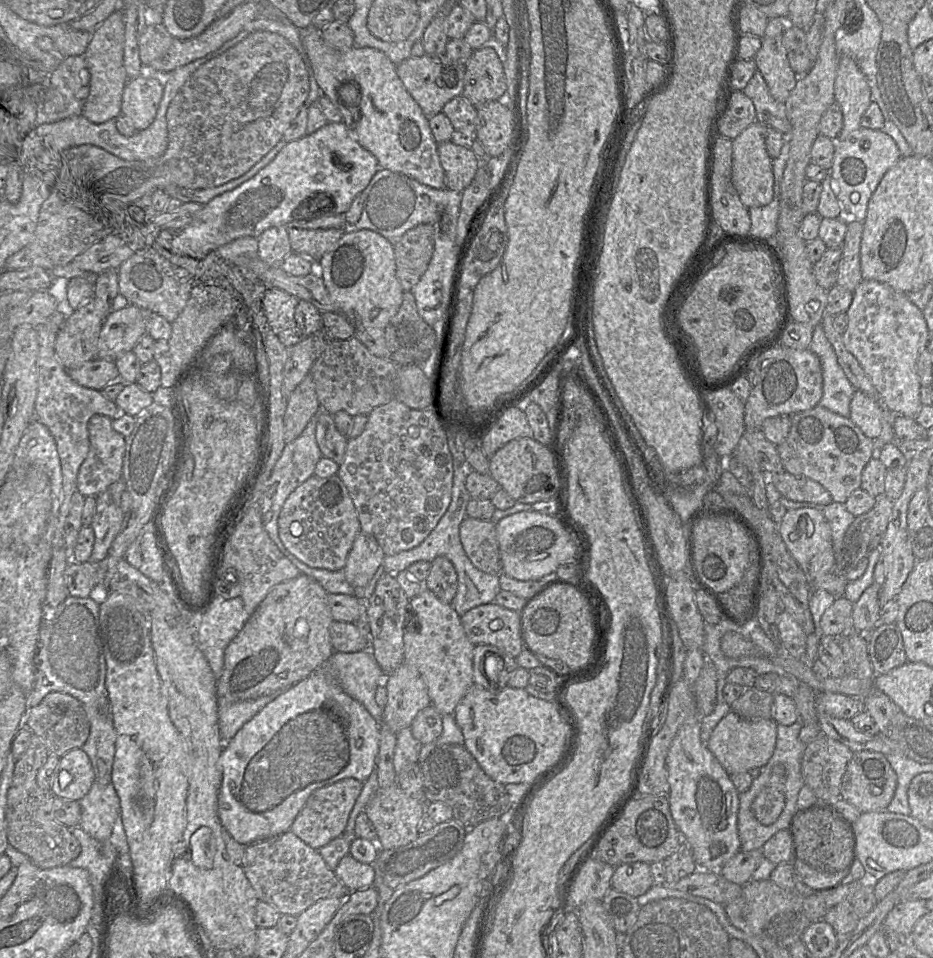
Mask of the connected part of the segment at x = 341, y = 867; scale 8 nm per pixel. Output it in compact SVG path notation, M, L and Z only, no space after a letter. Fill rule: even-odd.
M349 853L345 855L334 870L336 877L351 891L368 889L375 878L373 864L357 861Z

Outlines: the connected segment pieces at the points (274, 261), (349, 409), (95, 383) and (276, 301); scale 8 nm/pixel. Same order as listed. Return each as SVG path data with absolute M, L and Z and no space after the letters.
M286 225L271 227L258 237L258 257L270 266L281 267L291 252Z
M355 336L346 340L333 340L310 369L315 391L322 411L334 415L346 411L351 416L368 415L374 408L394 398L398 370L389 358L379 358Z
M94 359L79 368L66 371L77 384L97 391L103 390L111 382L120 381L114 361Z
M267 288L262 309L271 330L278 335L294 321L295 308L300 300L278 288Z

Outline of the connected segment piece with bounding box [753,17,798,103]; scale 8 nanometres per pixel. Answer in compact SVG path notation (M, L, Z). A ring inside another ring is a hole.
M771 18L762 37L762 46L754 57L757 70L763 76L770 94L784 103L796 85L798 76L790 67L782 35L787 25L786 18Z

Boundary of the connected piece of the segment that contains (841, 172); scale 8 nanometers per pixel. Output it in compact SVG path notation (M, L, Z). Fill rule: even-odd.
M860 127L850 133L845 139L835 139L835 151L833 165L829 170L833 179L835 194L842 206L840 218L847 218L846 223L851 221L863 222L868 208L868 202L876 190L885 173L901 158L900 150L895 140L881 129Z

